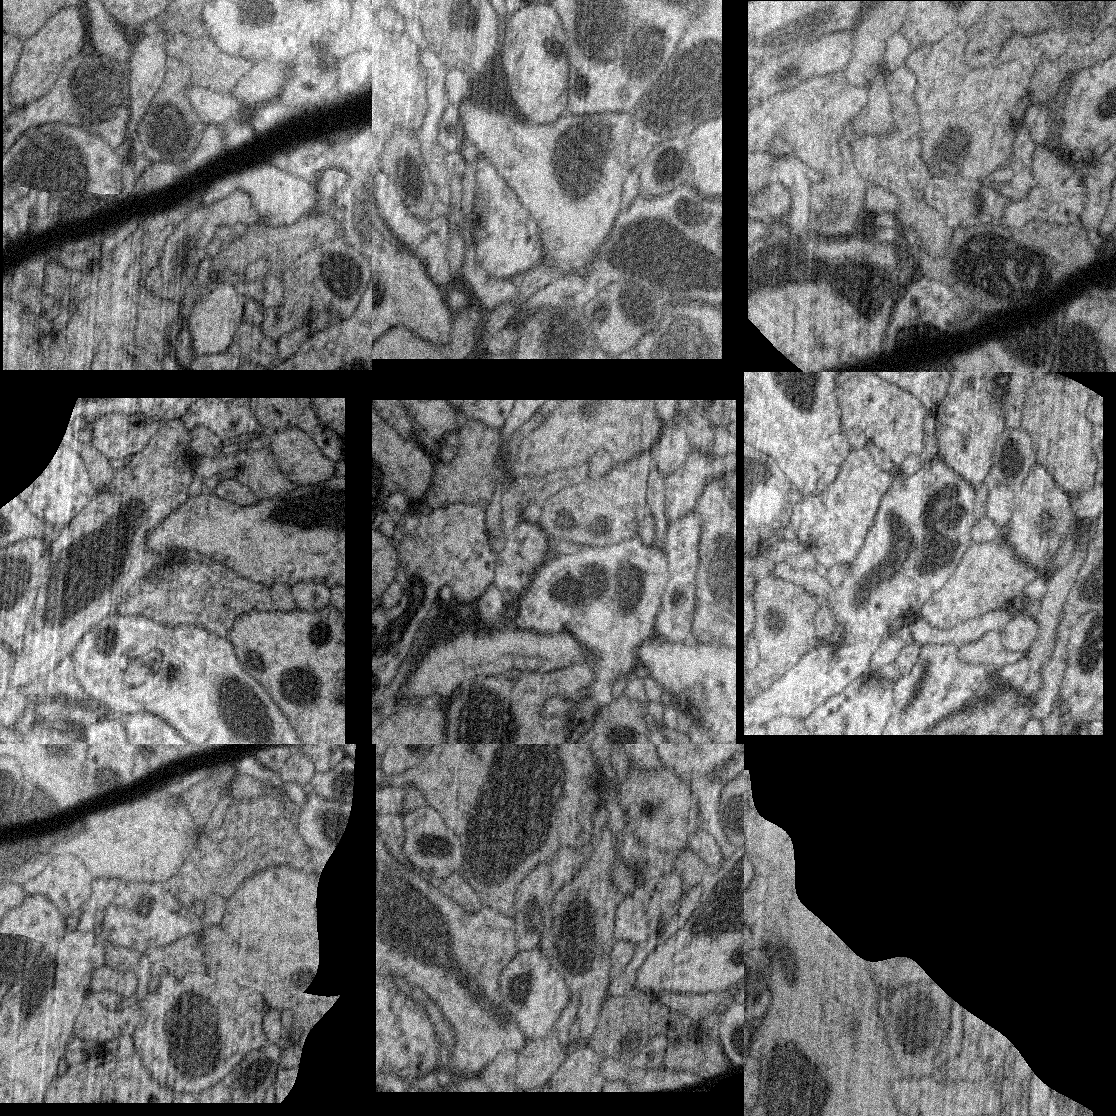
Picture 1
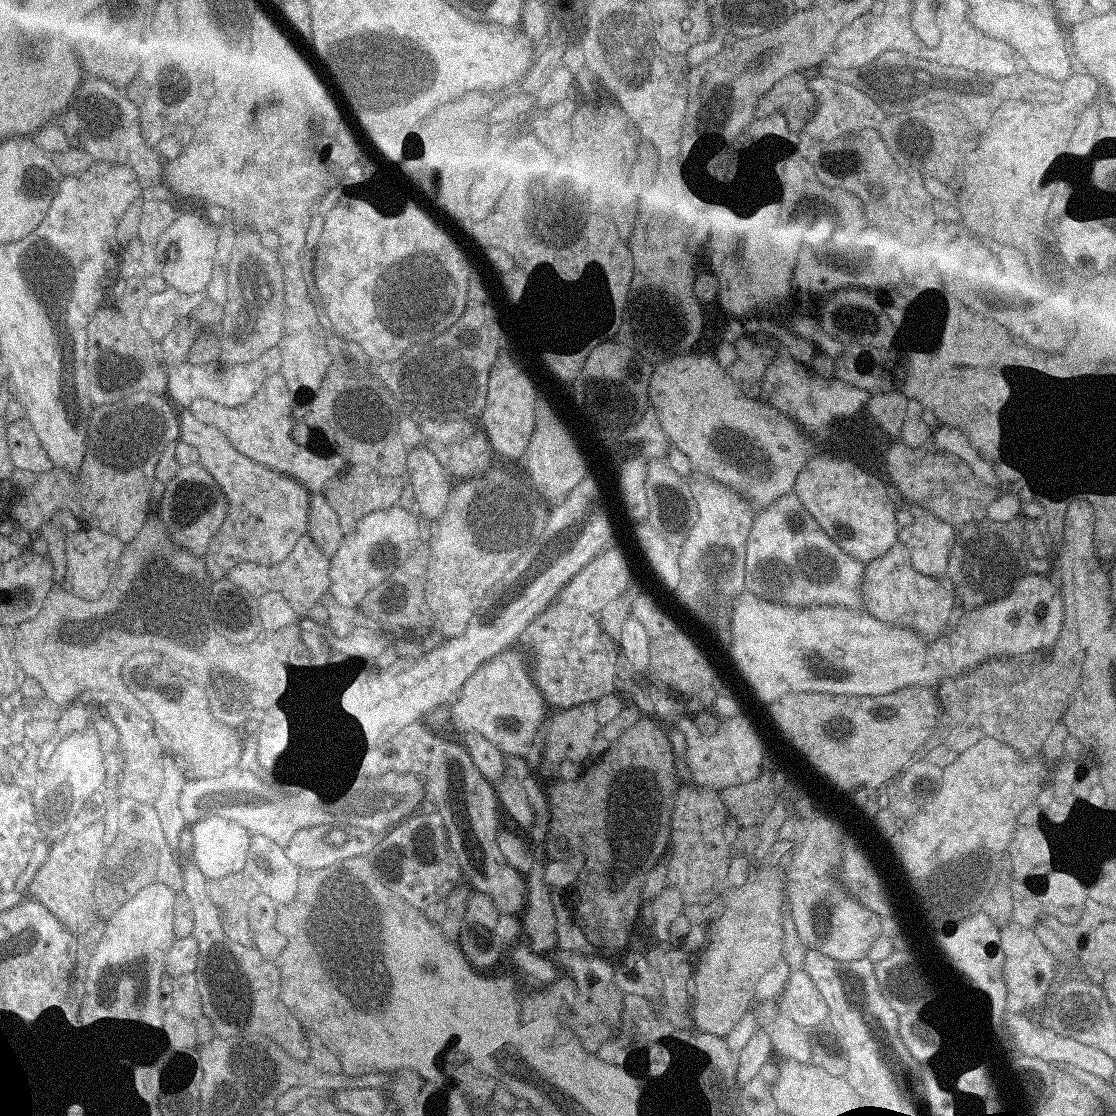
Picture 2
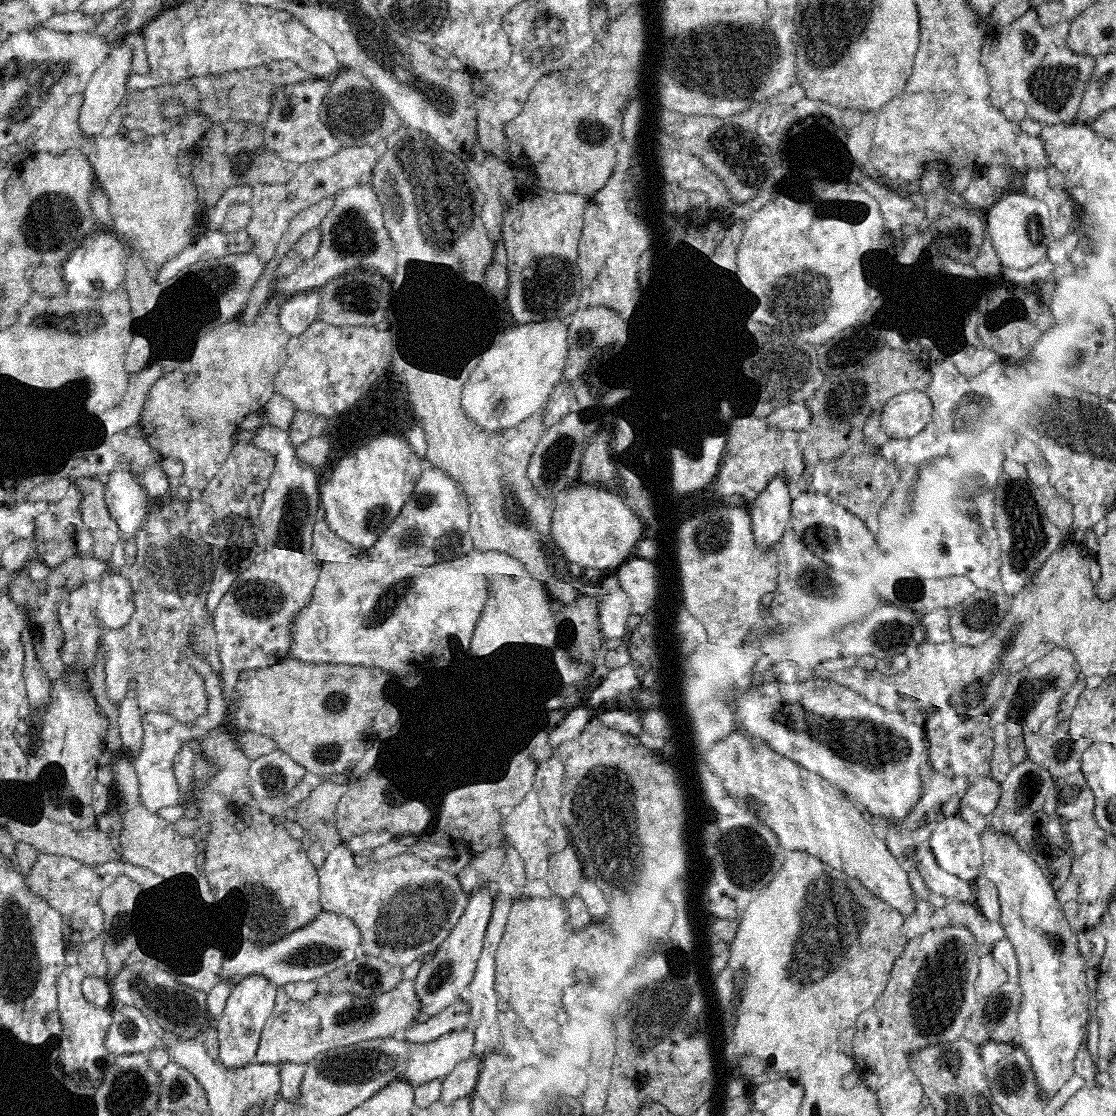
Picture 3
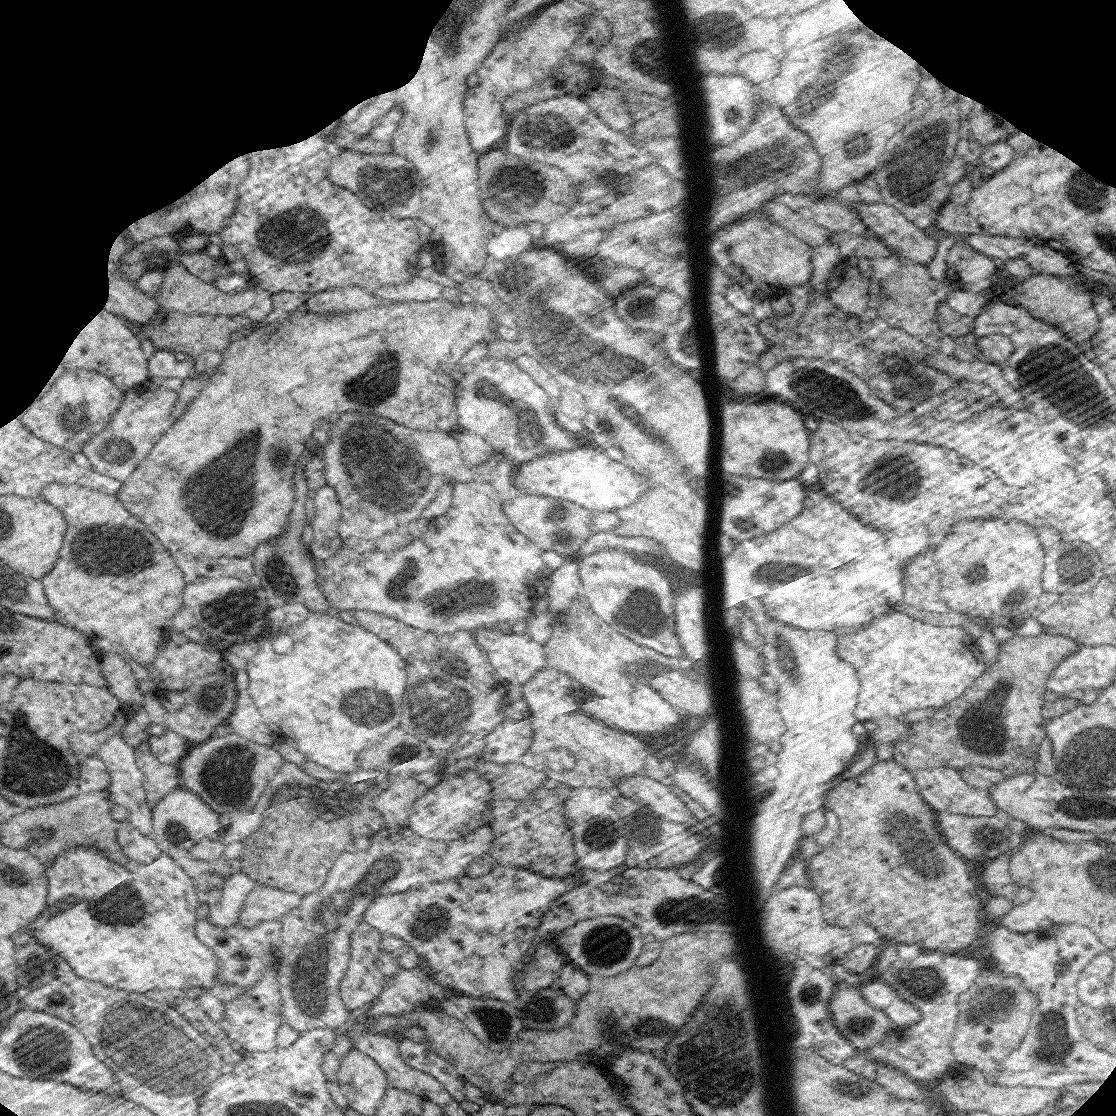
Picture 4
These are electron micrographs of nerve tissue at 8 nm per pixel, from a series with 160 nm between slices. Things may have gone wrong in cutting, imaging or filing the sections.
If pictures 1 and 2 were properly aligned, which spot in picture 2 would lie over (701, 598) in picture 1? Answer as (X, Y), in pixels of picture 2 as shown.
(433, 759)

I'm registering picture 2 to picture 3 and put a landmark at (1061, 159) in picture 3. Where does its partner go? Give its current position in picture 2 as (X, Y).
(133, 182)

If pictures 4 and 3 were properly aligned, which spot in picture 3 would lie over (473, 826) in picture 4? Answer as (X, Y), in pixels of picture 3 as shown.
(897, 431)

